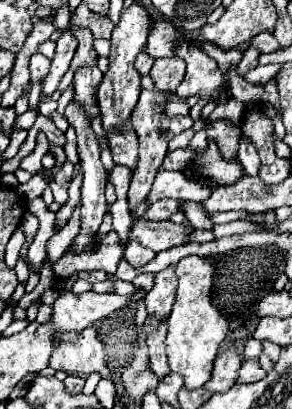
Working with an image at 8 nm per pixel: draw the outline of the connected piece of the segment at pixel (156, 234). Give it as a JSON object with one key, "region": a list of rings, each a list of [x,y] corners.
{"region":[[[135,221],[129,239],[139,241],[143,247],[153,249],[155,253],[167,251],[171,247],[179,247],[189,243],[189,235],[193,233],[193,227],[175,225],[171,221]]]}

